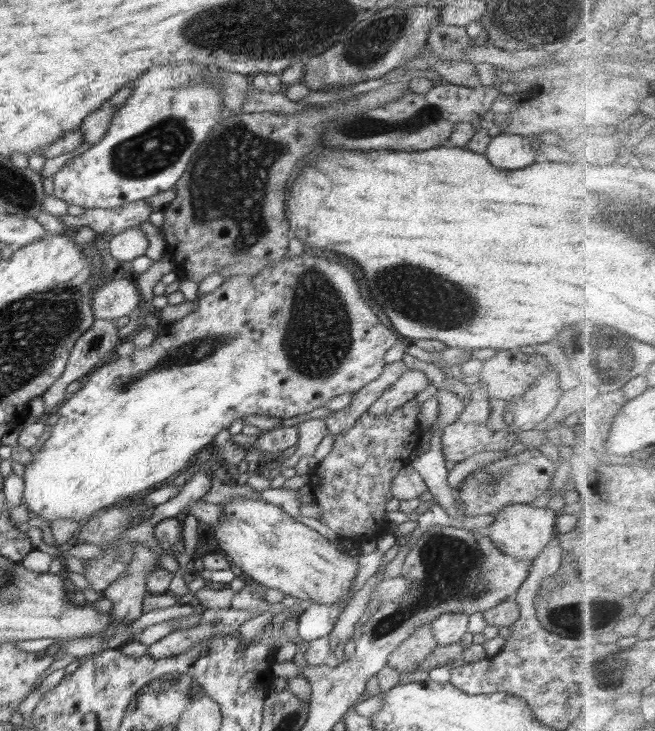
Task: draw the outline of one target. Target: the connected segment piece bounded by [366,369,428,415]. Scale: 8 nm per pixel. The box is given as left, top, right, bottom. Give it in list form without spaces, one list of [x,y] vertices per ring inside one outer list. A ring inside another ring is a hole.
[[[408,369],[402,376],[383,391],[382,396],[369,406],[366,413],[372,415],[389,415],[416,395],[428,388],[426,373],[416,369]]]

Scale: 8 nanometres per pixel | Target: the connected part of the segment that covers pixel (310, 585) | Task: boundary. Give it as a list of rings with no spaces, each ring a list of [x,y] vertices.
[[[234,498],[229,504],[221,506],[221,520],[215,528],[208,527],[209,534],[218,541],[220,548],[226,552],[230,562],[242,571],[242,576],[250,583],[264,589],[276,589],[284,595],[302,600],[311,600],[319,605],[334,605],[346,599],[351,590],[354,578],[358,575],[357,556],[350,556],[340,551],[338,545],[332,543],[316,530],[296,522],[280,506],[269,504],[264,500],[247,500]]]

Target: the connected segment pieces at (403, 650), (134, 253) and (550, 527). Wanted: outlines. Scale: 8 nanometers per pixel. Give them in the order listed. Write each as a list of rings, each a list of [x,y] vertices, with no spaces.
[[[430,623],[422,625],[398,645],[389,655],[387,663],[406,679],[418,670],[418,663],[434,652],[436,645],[437,640],[432,634]]]
[[[140,225],[114,235],[109,242],[110,256],[118,260],[121,265],[145,255],[149,243]]]
[[[532,503],[512,504],[496,512],[494,522],[478,531],[487,536],[502,553],[512,555],[518,560],[534,560],[546,550],[550,540],[556,537],[555,521],[559,508],[562,508],[560,503],[554,503],[545,508],[536,508]]]

